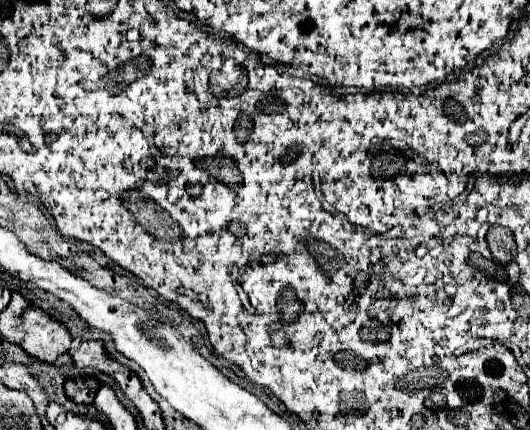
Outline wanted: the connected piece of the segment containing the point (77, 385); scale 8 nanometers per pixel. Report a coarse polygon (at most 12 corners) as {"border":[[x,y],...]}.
{"border":[[67,378],[65,392],[75,402],[91,404],[97,388],[91,378]]}

